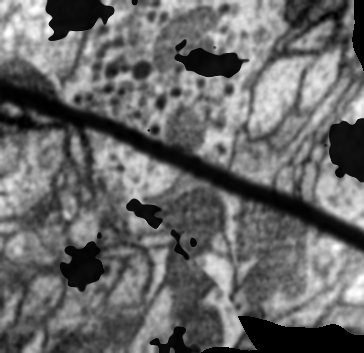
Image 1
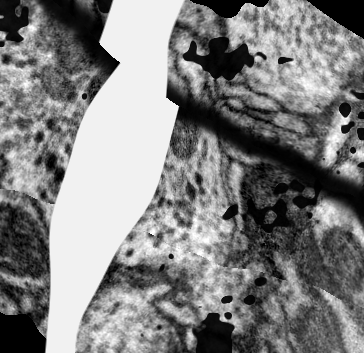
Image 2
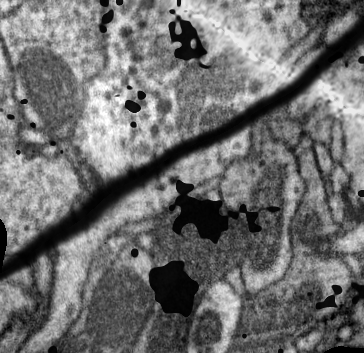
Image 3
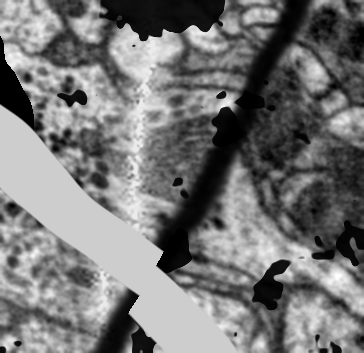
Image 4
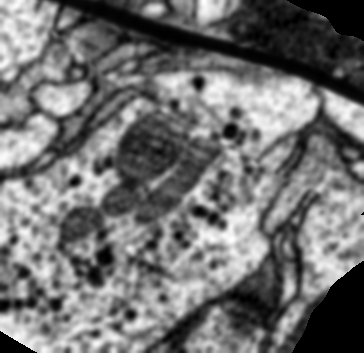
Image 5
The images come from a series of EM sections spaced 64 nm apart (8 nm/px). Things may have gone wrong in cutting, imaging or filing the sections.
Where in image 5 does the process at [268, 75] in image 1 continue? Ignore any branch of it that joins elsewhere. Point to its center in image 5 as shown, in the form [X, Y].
[10, 146]

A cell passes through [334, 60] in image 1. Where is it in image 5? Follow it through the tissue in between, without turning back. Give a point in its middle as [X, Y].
[57, 100]

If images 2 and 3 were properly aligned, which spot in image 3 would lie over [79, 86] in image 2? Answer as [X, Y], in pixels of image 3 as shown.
[204, 99]

